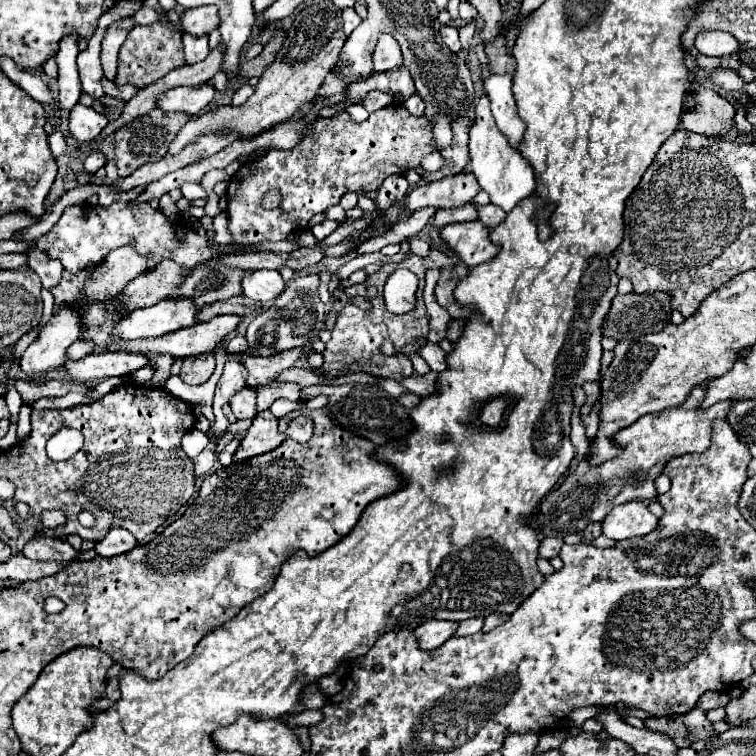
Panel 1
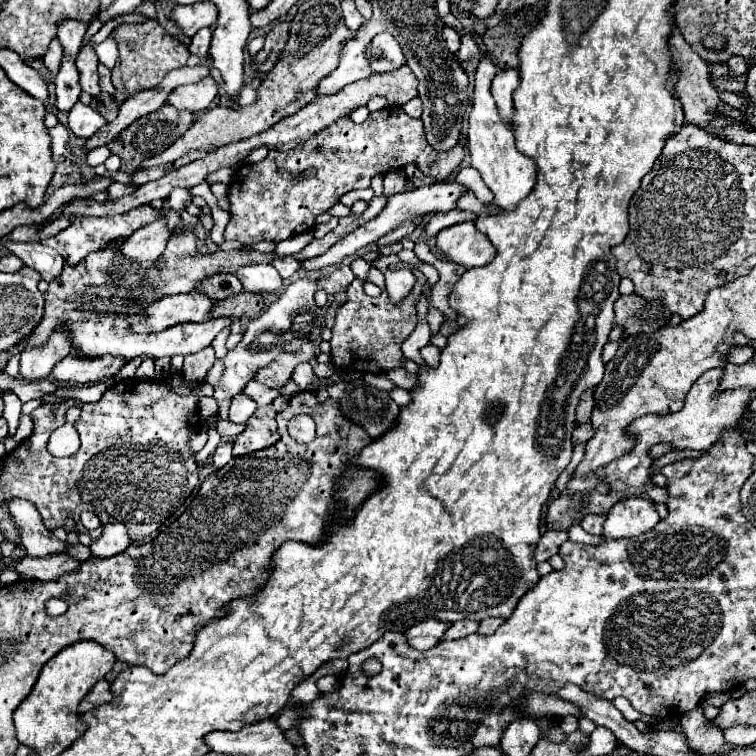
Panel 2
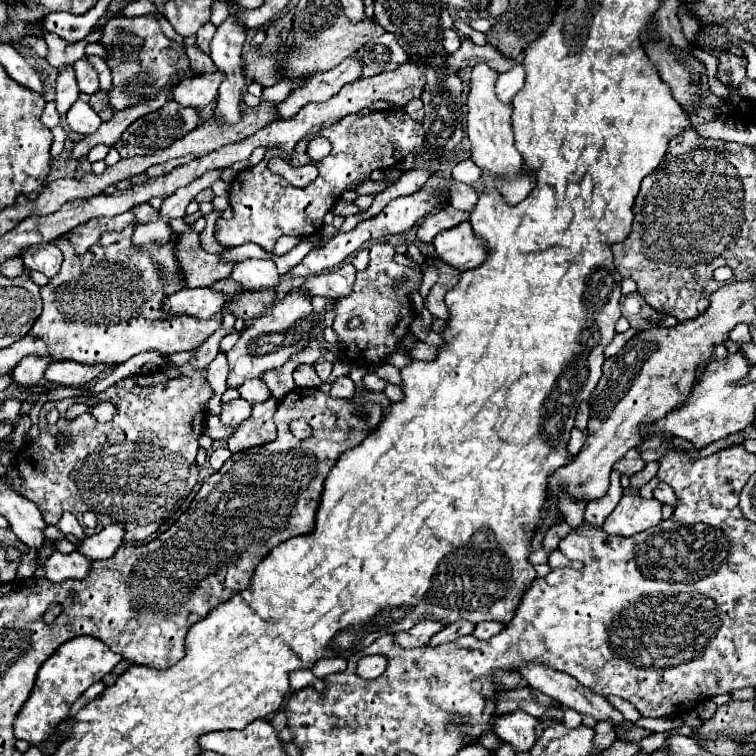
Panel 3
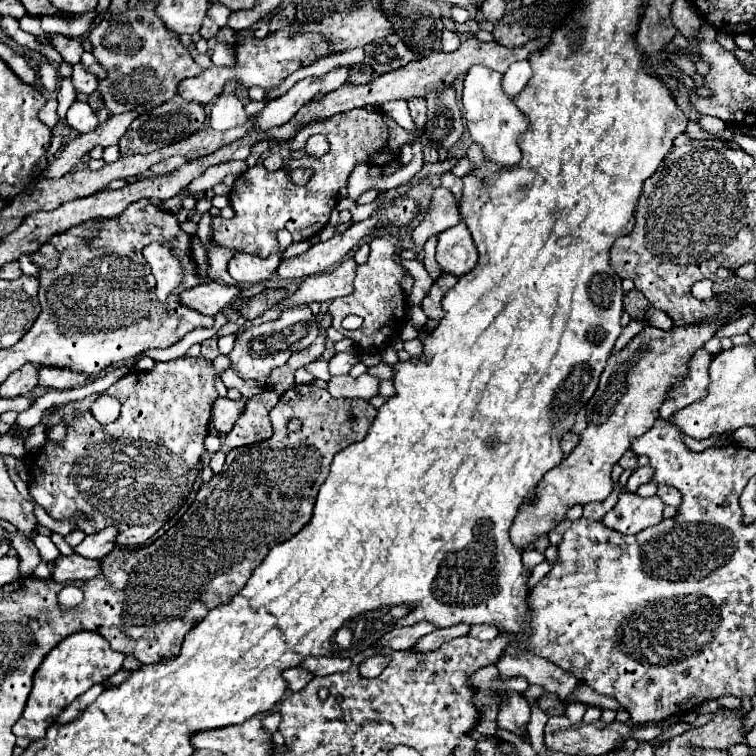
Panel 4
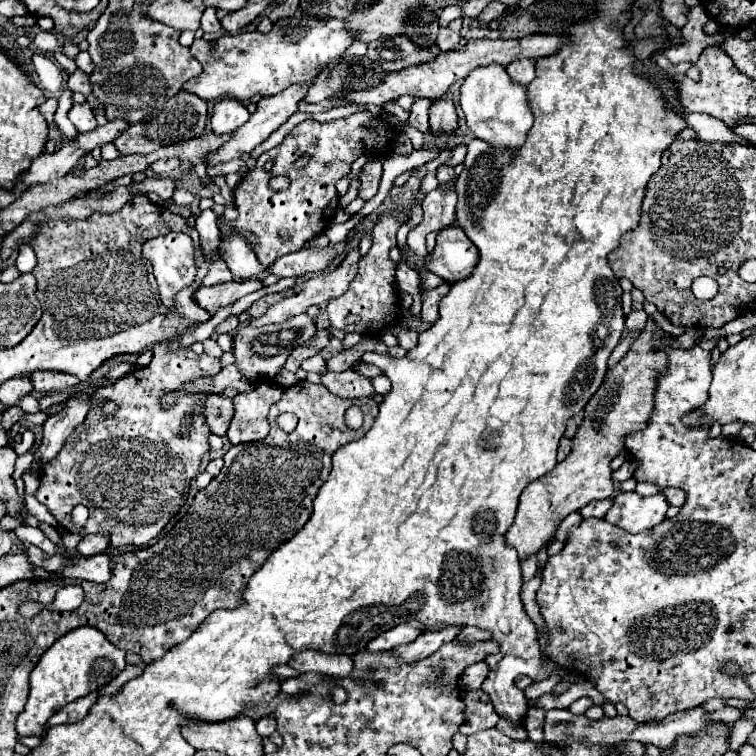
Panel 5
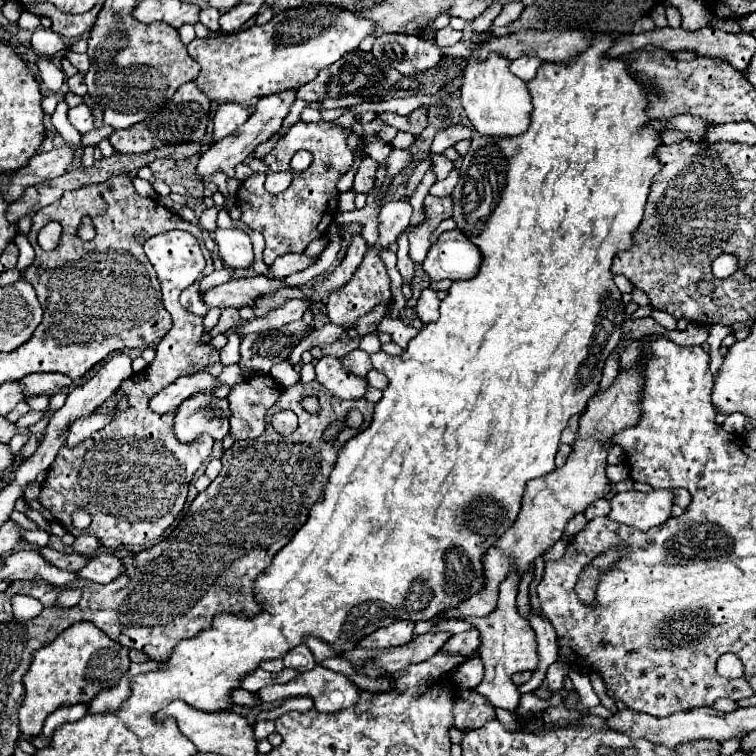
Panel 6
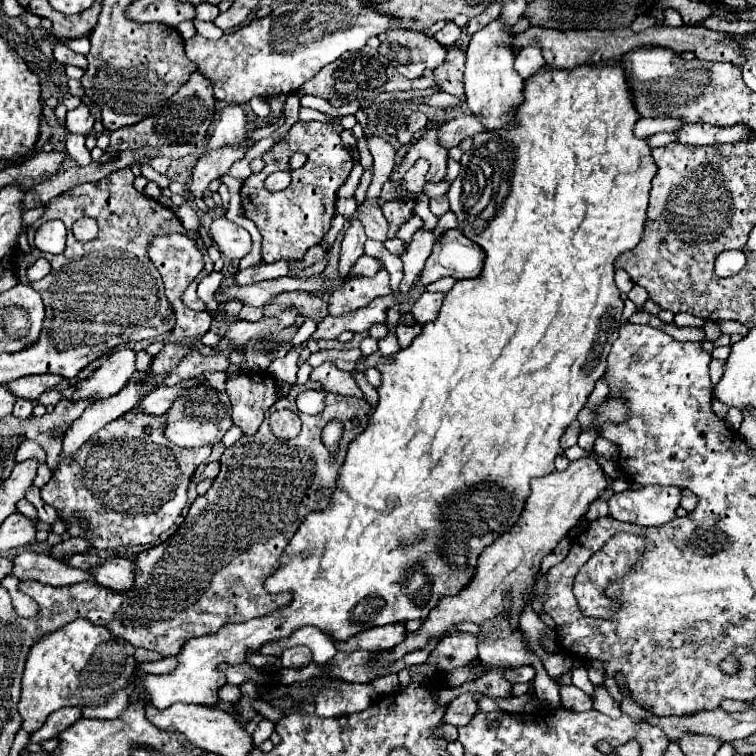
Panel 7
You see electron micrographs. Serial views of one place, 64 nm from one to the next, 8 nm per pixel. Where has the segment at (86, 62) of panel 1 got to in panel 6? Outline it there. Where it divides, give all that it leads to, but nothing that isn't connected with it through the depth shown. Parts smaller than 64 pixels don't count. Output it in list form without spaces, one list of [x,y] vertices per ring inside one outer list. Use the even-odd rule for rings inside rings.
[[[82,74],[70,76],[70,78],[66,80],[66,84],[68,84],[70,92],[74,92],[74,94],[78,94],[78,96],[84,96],[84,94],[86,94],[86,84],[84,84],[84,76],[82,76]]]

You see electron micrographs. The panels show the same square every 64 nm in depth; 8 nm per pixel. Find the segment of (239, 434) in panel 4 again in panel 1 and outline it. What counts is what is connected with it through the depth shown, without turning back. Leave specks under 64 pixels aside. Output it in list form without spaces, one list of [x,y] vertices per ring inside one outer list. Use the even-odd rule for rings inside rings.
[[[266,410],[254,418],[254,424],[248,428],[246,436],[242,438],[242,442],[234,454],[234,460],[242,462],[248,458],[266,454],[266,452],[278,448],[284,440],[286,440],[286,436],[282,436],[278,432],[276,416],[270,410]]]

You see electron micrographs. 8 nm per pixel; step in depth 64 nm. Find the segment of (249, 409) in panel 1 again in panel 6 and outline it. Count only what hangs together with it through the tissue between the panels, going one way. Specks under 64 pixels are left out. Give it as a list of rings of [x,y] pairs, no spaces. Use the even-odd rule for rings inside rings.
[[[196,394],[178,406],[174,420],[174,432],[184,444],[200,434],[210,434],[214,440],[222,440],[230,430],[228,400],[220,400],[214,394]]]

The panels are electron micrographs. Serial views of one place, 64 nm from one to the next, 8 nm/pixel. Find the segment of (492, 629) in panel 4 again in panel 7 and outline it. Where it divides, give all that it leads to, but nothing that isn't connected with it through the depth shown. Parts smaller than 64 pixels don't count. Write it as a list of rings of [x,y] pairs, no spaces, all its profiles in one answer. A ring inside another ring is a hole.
[[[454,632],[440,640],[436,650],[430,654],[430,662],[438,664],[440,674],[452,672],[458,666],[472,664],[478,658],[476,636],[466,632]]]

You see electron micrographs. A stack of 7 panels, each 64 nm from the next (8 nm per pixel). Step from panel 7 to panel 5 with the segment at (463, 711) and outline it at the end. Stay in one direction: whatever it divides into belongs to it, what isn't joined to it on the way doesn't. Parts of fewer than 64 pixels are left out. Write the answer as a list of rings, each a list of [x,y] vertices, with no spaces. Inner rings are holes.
[[[470,690],[464,698],[466,704],[466,722],[460,726],[464,736],[476,734],[486,728],[494,728],[498,724],[498,714],[490,702],[490,696],[484,690]]]

